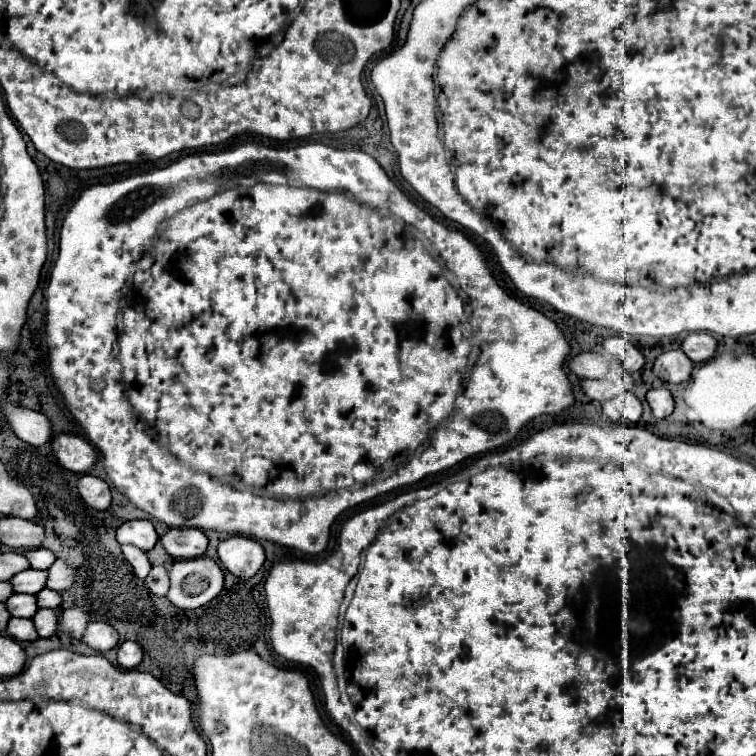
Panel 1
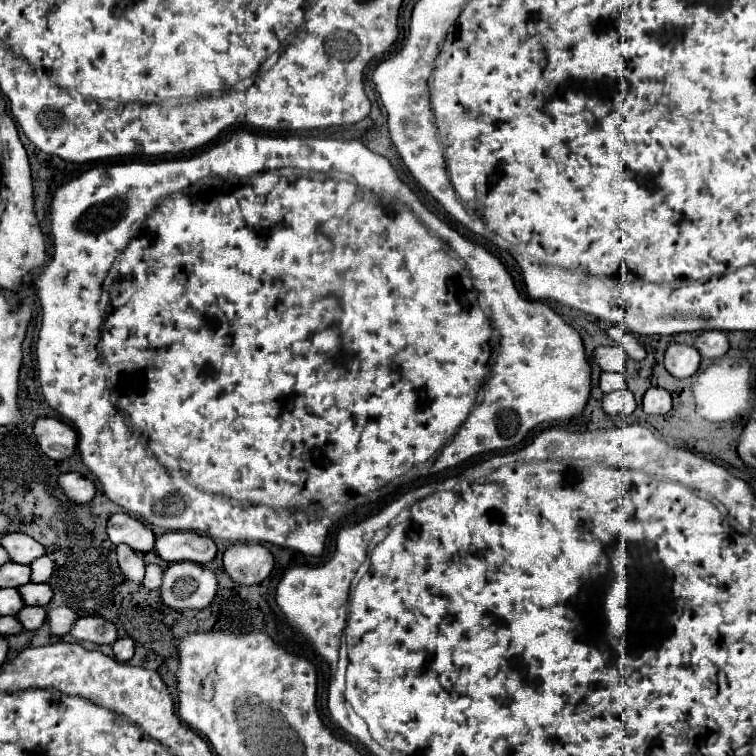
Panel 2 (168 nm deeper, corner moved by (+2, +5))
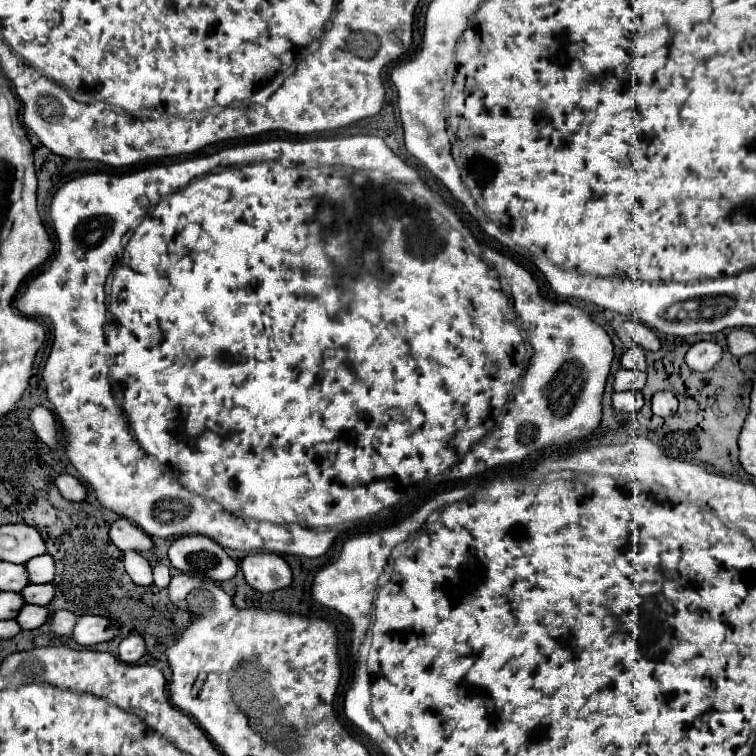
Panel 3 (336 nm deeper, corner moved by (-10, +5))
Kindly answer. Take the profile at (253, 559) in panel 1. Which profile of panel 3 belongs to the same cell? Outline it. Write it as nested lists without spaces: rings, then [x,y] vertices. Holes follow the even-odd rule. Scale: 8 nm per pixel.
[[[254,552],[248,554],[240,568],[246,582],[258,592],[274,592],[286,588],[292,582],[292,572],[286,560],[272,552]]]

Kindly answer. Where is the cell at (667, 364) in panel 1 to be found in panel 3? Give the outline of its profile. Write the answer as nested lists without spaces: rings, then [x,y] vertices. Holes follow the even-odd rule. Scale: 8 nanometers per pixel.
[[[696,342],[686,352],[686,364],[694,372],[708,372],[722,356],[722,348],[716,342]]]

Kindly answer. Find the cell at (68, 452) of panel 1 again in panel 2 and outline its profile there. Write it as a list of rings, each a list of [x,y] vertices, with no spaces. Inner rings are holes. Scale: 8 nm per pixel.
[[[38,418],[34,436],[40,450],[52,460],[70,458],[76,450],[76,432],[58,418]]]

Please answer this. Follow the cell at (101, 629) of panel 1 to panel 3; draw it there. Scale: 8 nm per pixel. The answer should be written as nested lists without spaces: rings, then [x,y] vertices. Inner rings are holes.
[[[80,616],[72,638],[82,646],[94,646],[100,642],[114,640],[118,636],[118,626],[112,624],[108,618],[94,618],[94,616]]]

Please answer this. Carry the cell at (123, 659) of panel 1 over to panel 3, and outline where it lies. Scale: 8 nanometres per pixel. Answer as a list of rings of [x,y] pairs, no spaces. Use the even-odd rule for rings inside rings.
[[[130,634],[120,642],[120,656],[118,658],[126,664],[136,664],[144,656],[144,652],[146,652],[144,638],[138,634]]]

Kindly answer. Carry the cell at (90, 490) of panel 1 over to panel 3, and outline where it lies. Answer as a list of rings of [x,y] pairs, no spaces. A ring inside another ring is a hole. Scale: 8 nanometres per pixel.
[[[60,474],[60,476],[54,480],[54,484],[56,484],[56,488],[60,490],[60,494],[62,494],[64,498],[68,498],[68,500],[72,500],[72,502],[82,502],[82,500],[86,500],[88,490],[86,490],[86,486],[84,486],[78,478],[74,478],[74,476],[70,476],[70,474]]]

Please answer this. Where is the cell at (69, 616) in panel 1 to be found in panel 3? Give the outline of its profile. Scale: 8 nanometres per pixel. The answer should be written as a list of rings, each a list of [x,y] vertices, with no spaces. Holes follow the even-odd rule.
[[[58,610],[58,612],[52,616],[52,630],[54,630],[56,634],[60,634],[60,636],[72,634],[74,624],[76,624],[76,616],[74,616],[72,612],[68,612],[68,610]]]

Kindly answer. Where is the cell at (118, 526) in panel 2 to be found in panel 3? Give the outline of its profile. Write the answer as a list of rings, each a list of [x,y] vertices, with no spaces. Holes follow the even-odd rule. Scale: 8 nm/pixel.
[[[118,518],[110,526],[110,540],[122,550],[136,550],[136,552],[146,552],[154,546],[152,538],[146,536],[136,524],[132,524],[128,518]]]

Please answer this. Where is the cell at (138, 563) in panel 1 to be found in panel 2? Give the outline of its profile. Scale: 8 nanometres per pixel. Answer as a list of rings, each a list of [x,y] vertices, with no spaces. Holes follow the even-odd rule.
[[[120,544],[116,548],[116,554],[118,554],[120,570],[128,576],[128,580],[142,582],[142,578],[144,578],[144,562],[142,562],[142,558],[126,544]]]

